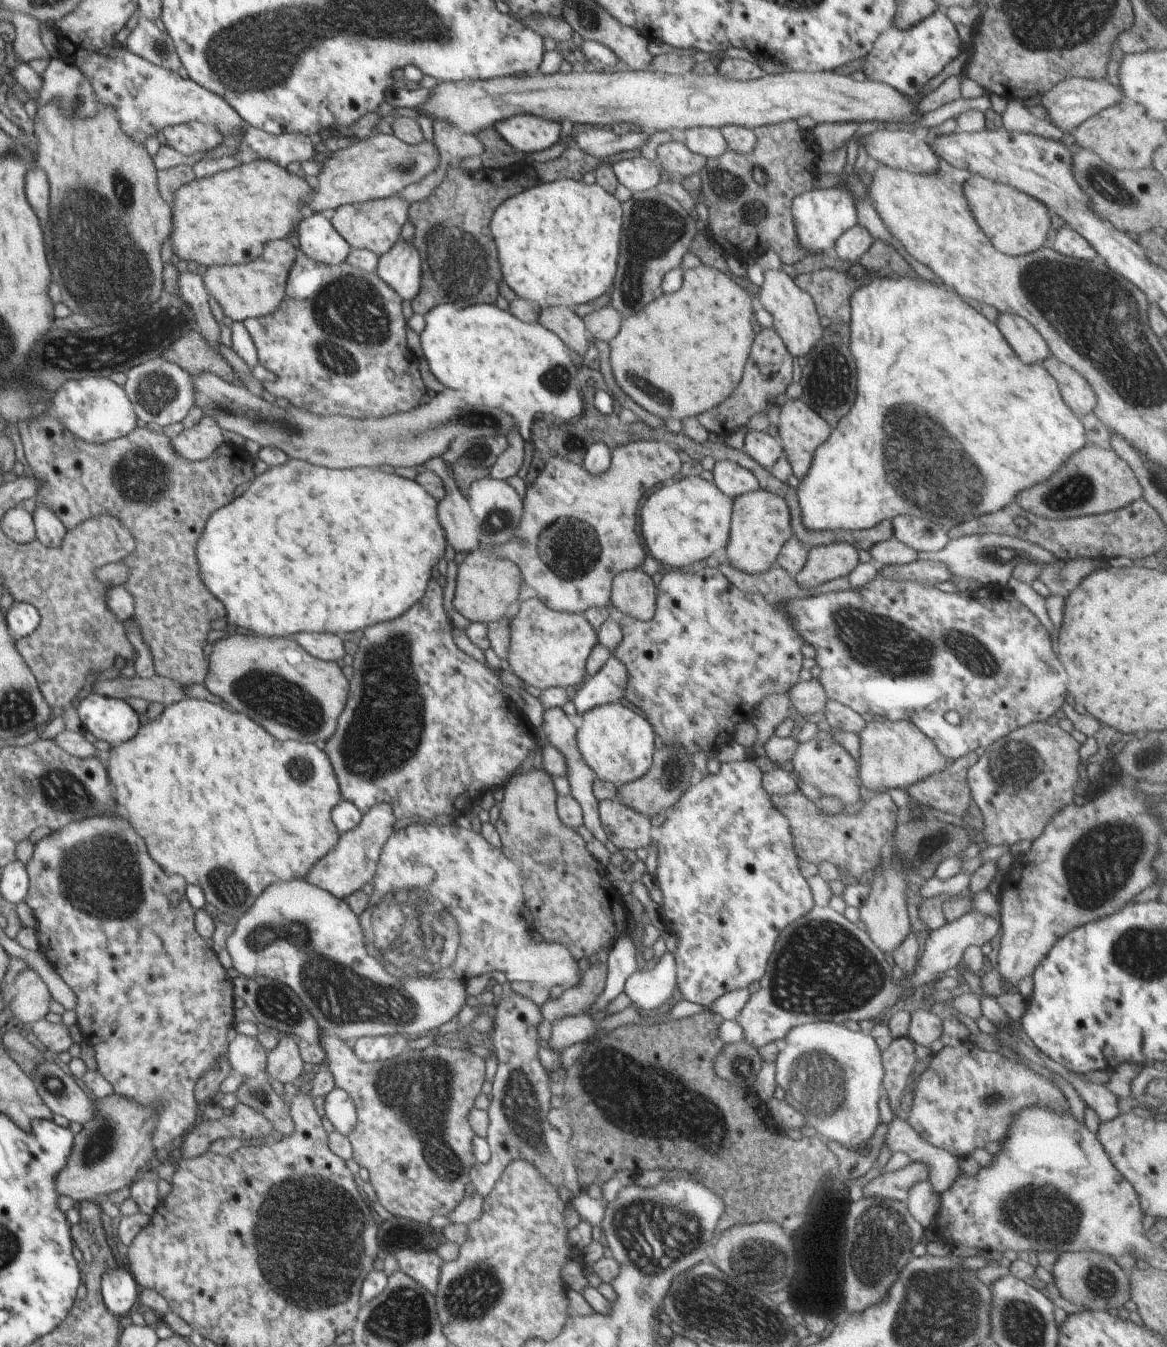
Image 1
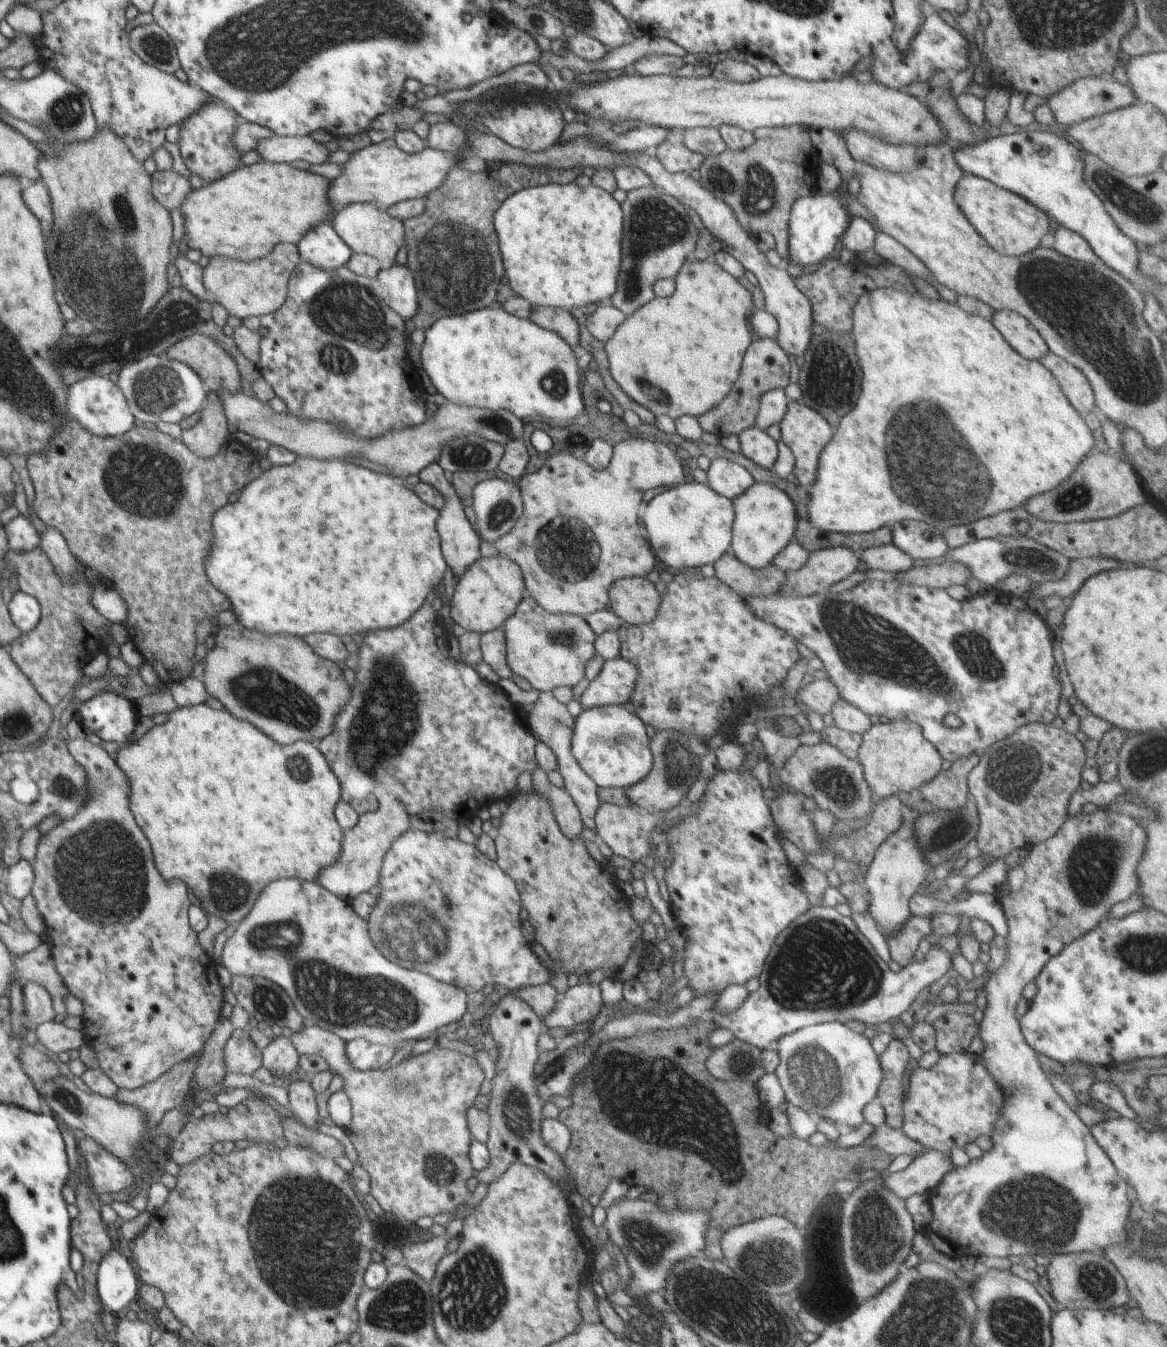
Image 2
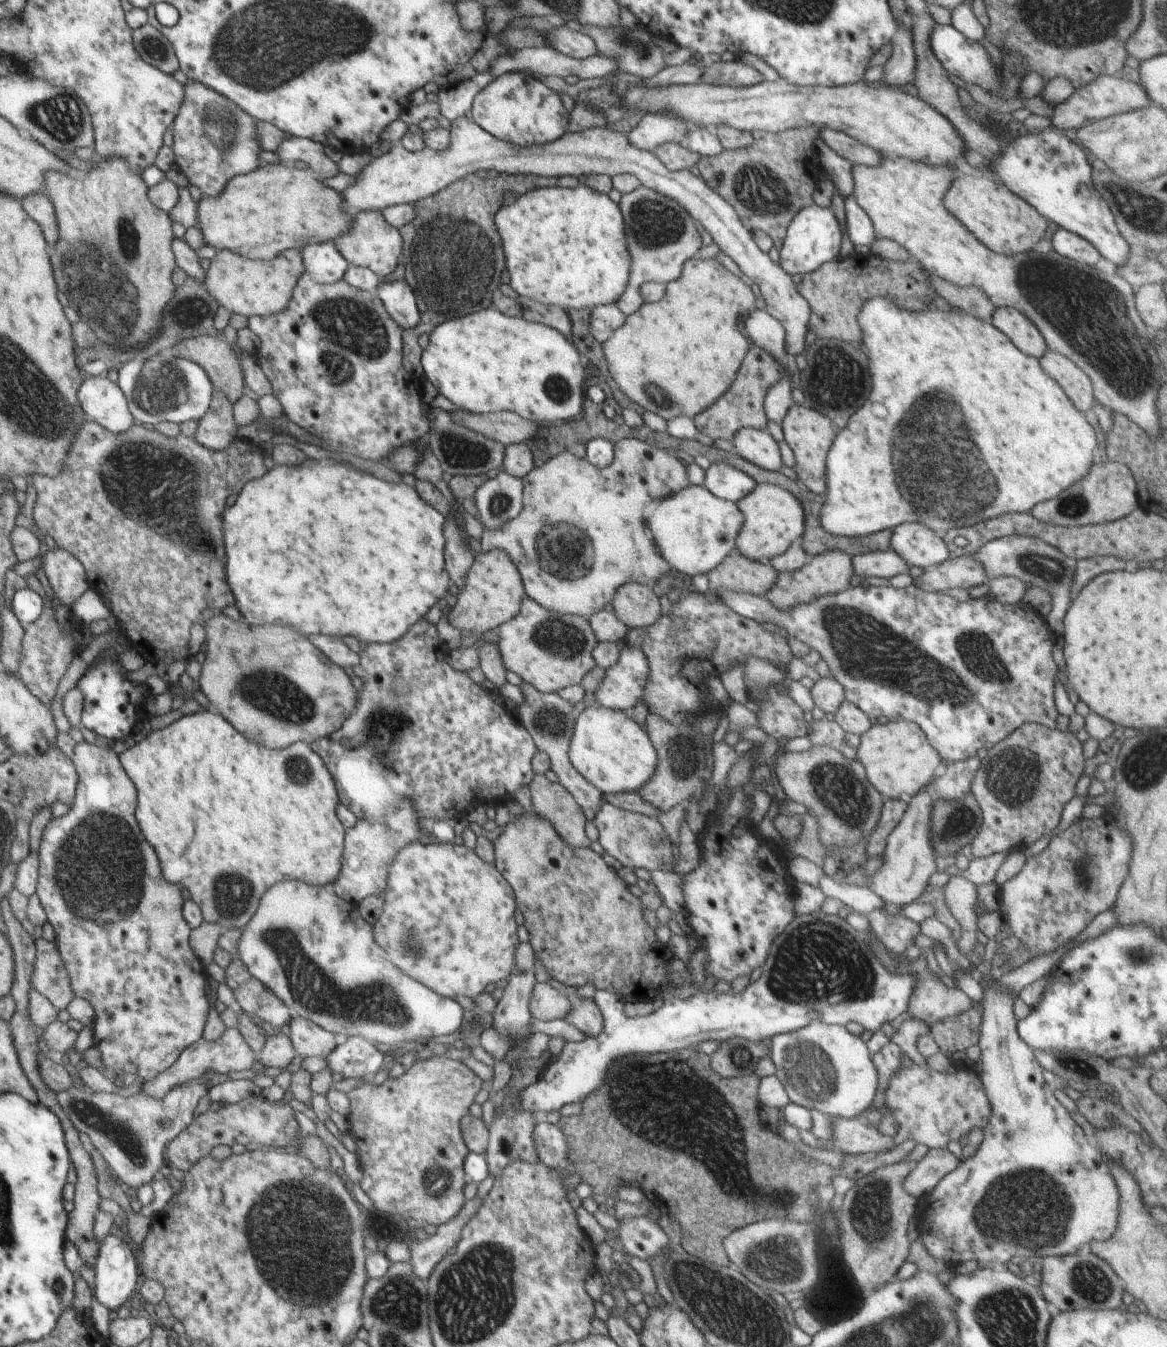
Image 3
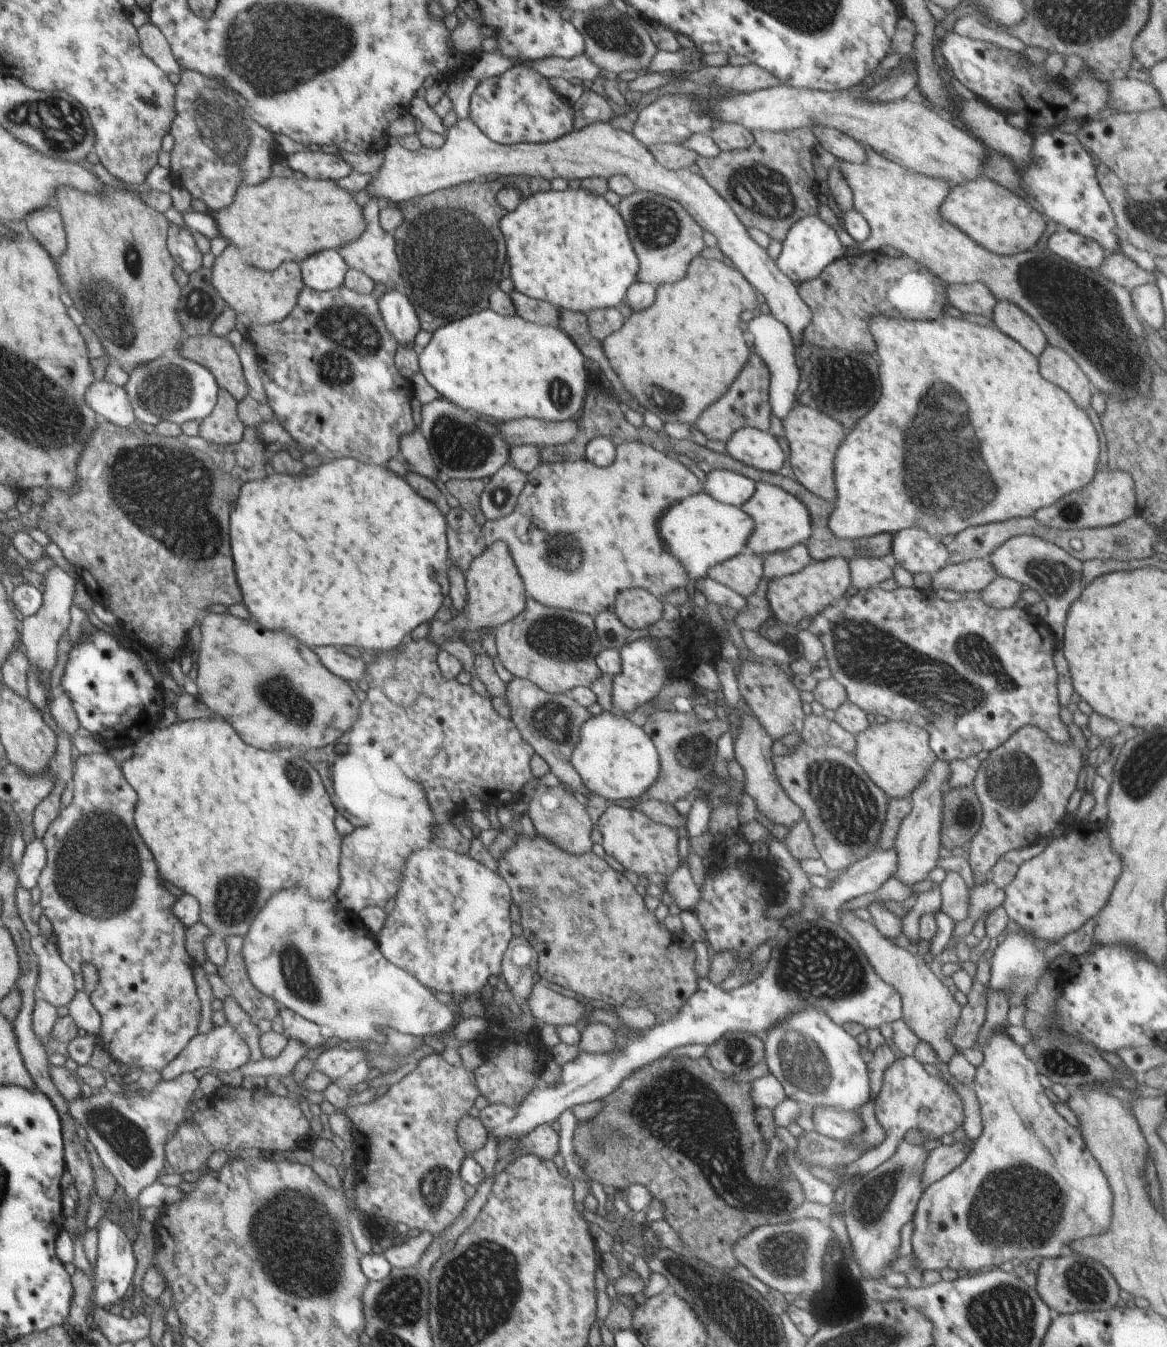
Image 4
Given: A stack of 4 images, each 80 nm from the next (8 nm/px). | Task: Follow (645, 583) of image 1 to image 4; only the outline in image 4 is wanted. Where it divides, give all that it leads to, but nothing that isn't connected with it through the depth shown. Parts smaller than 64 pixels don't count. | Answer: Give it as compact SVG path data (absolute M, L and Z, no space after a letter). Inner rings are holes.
M642 588L622 590L615 601L615 616L631 630L648 629L662 619L663 602Z

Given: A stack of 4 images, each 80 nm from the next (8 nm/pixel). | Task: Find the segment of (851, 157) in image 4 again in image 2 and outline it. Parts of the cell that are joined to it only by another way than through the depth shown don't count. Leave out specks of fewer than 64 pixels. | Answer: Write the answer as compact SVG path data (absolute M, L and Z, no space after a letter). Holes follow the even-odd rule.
M862 131L841 134L852 158L859 164L887 171L911 171L921 163L922 148L914 145L891 145Z

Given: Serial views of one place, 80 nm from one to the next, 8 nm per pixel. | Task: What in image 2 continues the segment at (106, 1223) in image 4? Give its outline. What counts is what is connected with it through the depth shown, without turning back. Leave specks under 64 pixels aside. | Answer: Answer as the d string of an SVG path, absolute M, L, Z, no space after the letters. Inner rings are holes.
M112 1245L103 1254L97 1268L95 1285L99 1302L119 1318L129 1307L133 1307L132 1300L138 1292L138 1280L137 1272L128 1258Z

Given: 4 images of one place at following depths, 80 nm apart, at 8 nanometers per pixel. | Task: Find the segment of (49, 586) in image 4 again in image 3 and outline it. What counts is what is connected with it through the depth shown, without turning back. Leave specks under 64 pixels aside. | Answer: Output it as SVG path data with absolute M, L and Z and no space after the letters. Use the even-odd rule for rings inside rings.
M59 547L54 551L44 549L43 557L41 567L54 593L54 598L49 598L50 606L53 608L60 604L71 608L73 603L89 590L82 564Z

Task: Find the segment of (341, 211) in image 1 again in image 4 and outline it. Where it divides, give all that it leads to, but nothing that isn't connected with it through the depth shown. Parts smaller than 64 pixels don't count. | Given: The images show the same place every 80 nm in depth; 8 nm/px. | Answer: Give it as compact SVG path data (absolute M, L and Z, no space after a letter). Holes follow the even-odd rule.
M370 198L370 201L363 207L366 230L354 242L340 246L339 254L344 258L344 262L348 264L349 268L364 272L366 276L370 276L374 280L376 285L382 284L382 288L388 290L400 287L401 267L400 258L396 254L396 242L393 234L388 234L380 226L380 205L381 203L377 198Z

